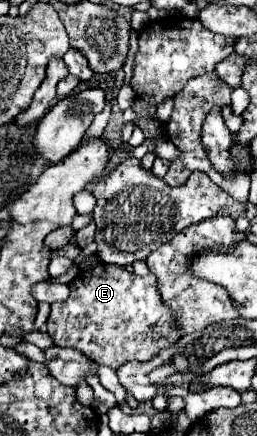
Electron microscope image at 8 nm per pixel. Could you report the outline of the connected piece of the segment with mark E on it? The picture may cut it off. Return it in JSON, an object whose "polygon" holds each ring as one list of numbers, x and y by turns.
{"polygon":[[100,263,92,271,80,271,70,283,70,297,66,303,54,303,50,317,48,317,48,335,54,339,54,345,58,347,74,347,92,357,94,361,108,365,112,369,120,367,126,361,148,361,164,347,172,347,180,337,182,331,178,331,174,323,174,311,162,303,162,295,158,295,158,285,154,275,138,277,136,273,126,271,118,265,104,265]]}

